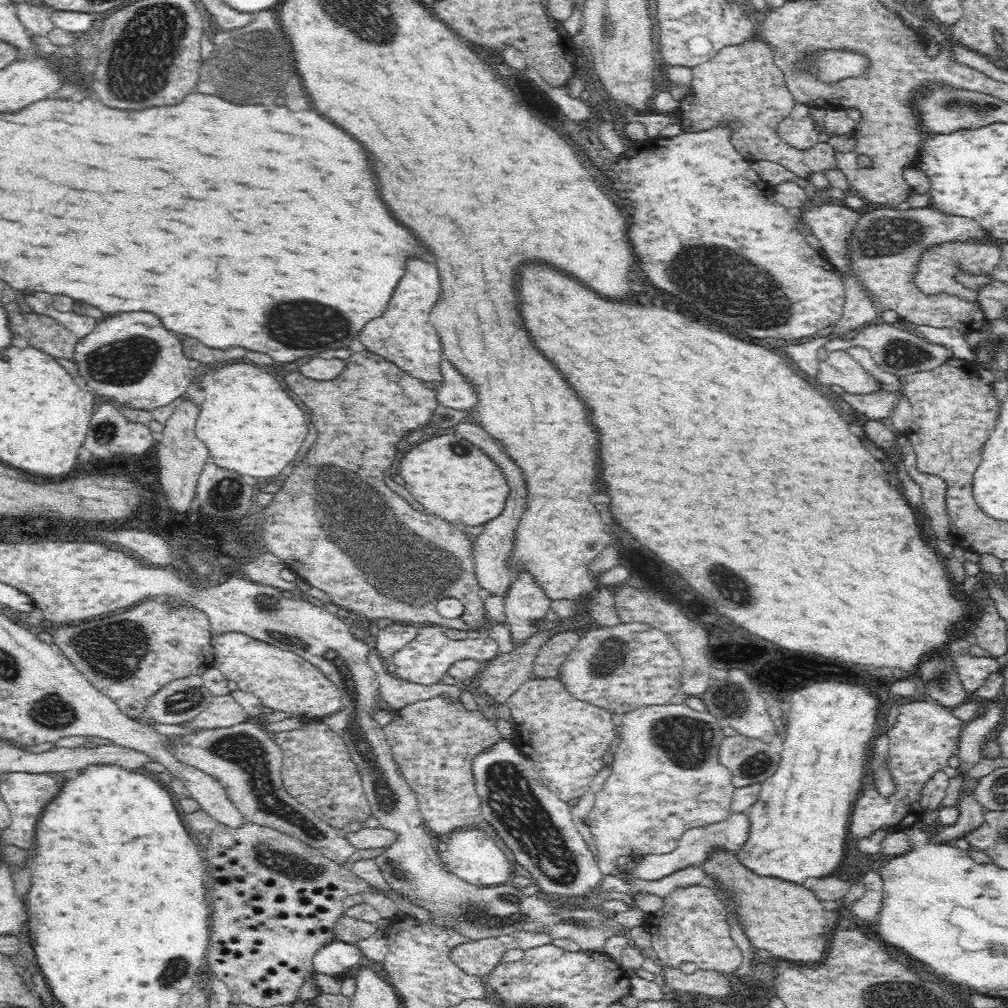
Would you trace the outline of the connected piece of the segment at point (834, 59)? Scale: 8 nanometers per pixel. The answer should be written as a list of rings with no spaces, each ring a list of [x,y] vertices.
[[[850,51],[824,52],[820,60],[812,64],[812,69],[819,70],[819,78],[824,82],[839,81],[841,78],[852,77],[856,72],[865,72],[868,62],[860,56],[850,54]]]

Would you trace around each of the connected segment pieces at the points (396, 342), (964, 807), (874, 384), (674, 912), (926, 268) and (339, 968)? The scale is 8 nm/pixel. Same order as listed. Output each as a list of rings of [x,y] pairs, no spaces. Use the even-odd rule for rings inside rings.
[[[410,260],[404,276],[400,278],[384,316],[368,322],[360,330],[360,340],[368,351],[381,356],[384,360],[401,368],[410,376],[422,381],[440,380],[441,370],[438,368],[438,348],[441,342],[436,330],[428,322],[432,306],[440,300],[440,276],[436,266],[426,264],[424,260]]]
[[[964,794],[960,797],[956,807],[959,813],[951,825],[941,825],[938,830],[931,829],[932,834],[928,835],[930,835],[932,842],[948,841],[948,838],[950,841],[963,838],[968,832],[976,830],[983,823],[984,808],[975,801],[973,794],[972,796]]]
[[[845,350],[828,352],[828,358],[823,362],[819,362],[818,382],[826,386],[838,385],[843,387],[846,393],[854,394],[868,394],[882,390],[881,383]]]
[[[690,885],[673,890],[663,898],[662,910],[648,916],[645,922],[645,929],[652,935],[652,949],[662,965],[674,965],[680,968],[680,964],[692,962],[699,970],[716,970],[733,978],[740,964],[740,948],[730,936],[730,925],[727,923],[728,916],[722,901],[716,895],[713,886]]]
[[[981,238],[966,243],[944,243],[936,246],[936,248],[930,248],[922,256],[914,283],[928,294],[944,291],[966,299],[972,299],[972,301],[978,301],[977,292],[974,289],[970,289],[970,287],[964,286],[964,283],[955,280],[955,276],[959,271],[962,274],[975,274],[976,276],[989,274],[994,266],[998,264],[1001,257],[1001,246],[1002,241],[982,241]]]
[[[332,940],[319,950],[316,971],[340,979],[346,976],[350,967],[360,962],[362,956],[356,944]]]

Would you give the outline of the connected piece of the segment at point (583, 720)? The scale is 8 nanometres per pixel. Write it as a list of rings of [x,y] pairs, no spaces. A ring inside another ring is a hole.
[[[532,676],[518,685],[516,692],[506,700],[505,704],[511,710],[516,728],[513,742],[516,748],[533,761],[534,769],[544,786],[566,804],[571,800],[579,801],[593,784],[598,772],[606,765],[604,756],[617,737],[612,713],[570,697],[554,676]]]

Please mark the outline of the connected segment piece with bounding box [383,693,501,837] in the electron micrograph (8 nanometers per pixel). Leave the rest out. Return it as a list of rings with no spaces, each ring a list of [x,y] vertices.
[[[442,693],[442,696],[444,698],[440,698],[440,710],[436,710],[436,696],[430,697],[428,700],[417,701],[393,711],[391,722],[383,727],[392,756],[415,793],[425,826],[440,837],[458,827],[478,827],[483,821],[480,796],[471,772],[471,762],[479,752],[501,739],[498,722],[489,721],[478,710],[468,710],[459,700],[453,700],[447,694]]]

